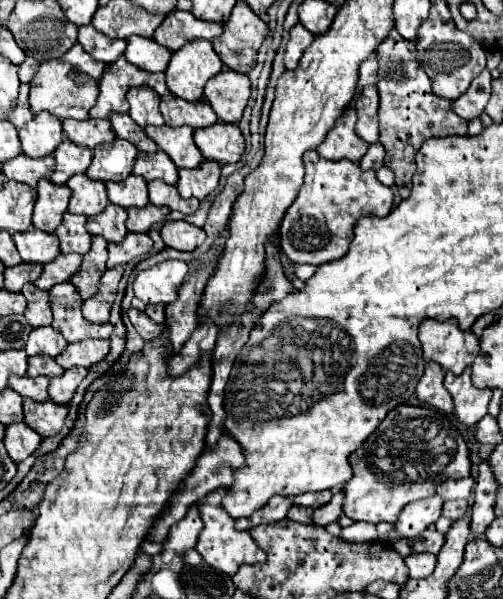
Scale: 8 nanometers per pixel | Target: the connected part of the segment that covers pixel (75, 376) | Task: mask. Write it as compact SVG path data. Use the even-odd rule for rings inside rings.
M68 368L62 376L56 376L50 380L48 394L56 404L68 404L78 388L78 384L86 378L88 368Z

